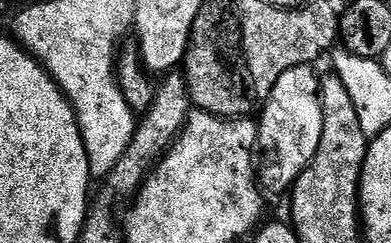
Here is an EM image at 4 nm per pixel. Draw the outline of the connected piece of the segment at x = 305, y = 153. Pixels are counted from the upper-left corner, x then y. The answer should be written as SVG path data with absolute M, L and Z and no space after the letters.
M312 65L287 68L275 84L268 87L269 99L260 107L259 125L257 128L257 141L259 154L265 159L259 162L259 182L266 191L274 190L281 194L292 191L297 178L311 164L315 152L319 152L319 140L323 140L323 108L321 107L321 78L313 71Z

